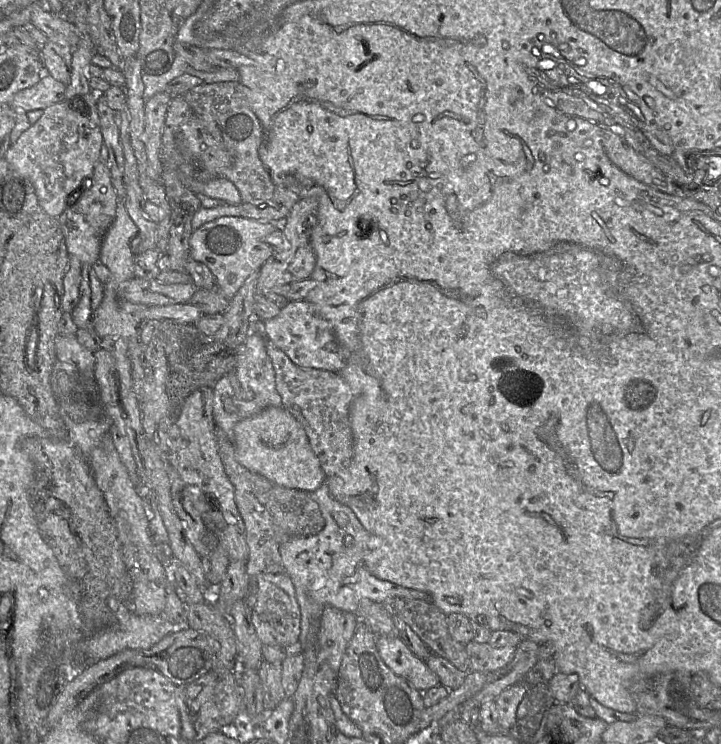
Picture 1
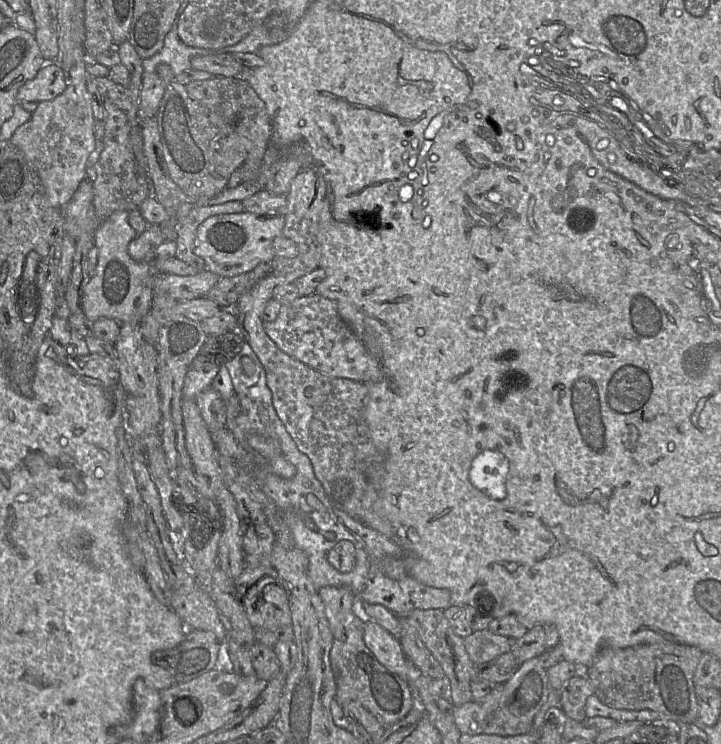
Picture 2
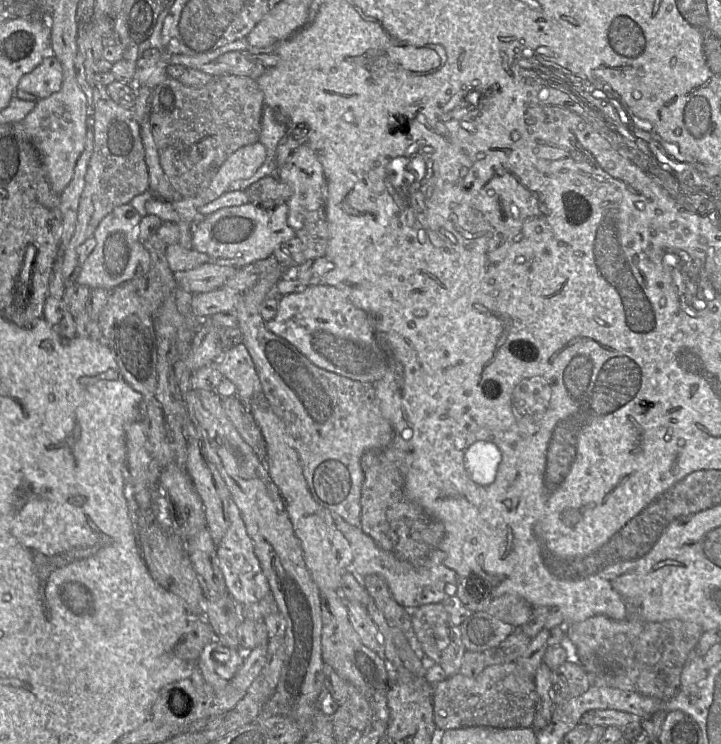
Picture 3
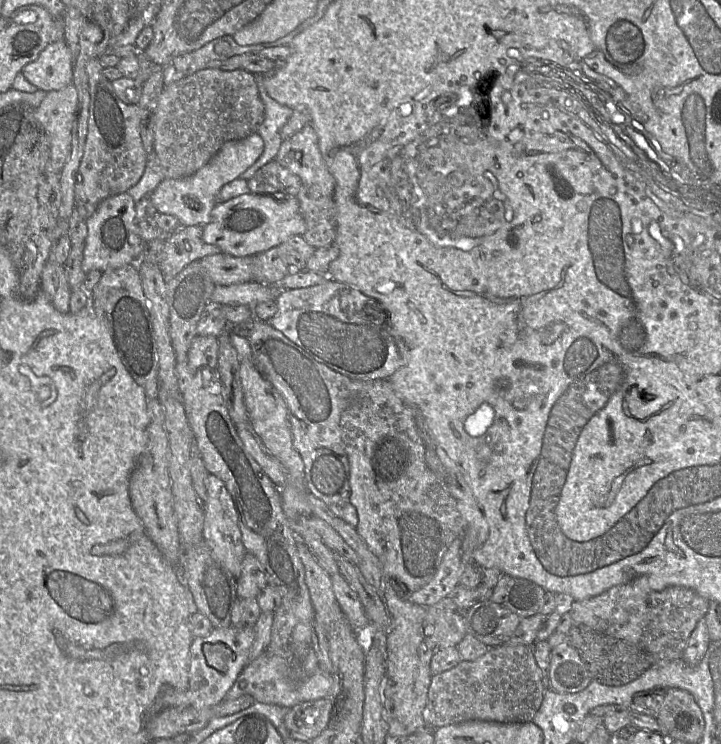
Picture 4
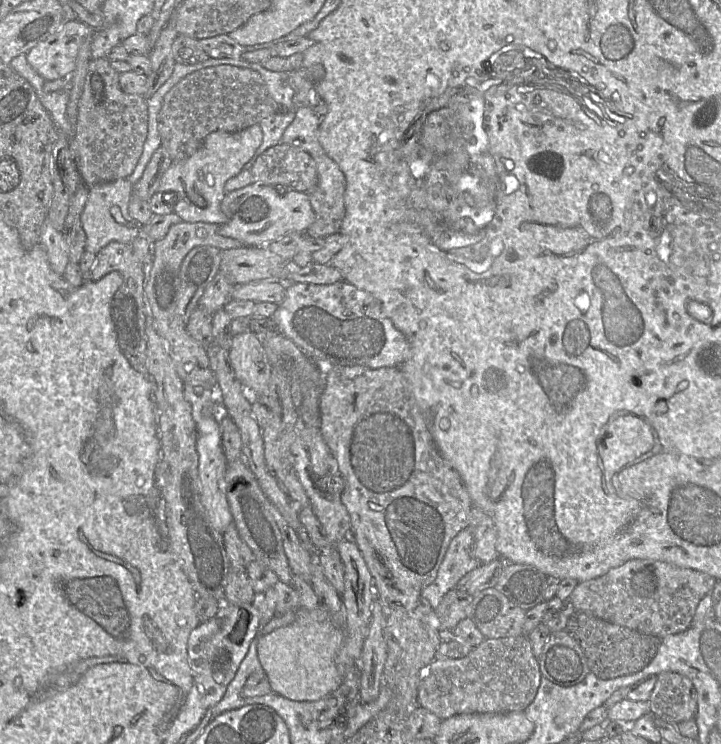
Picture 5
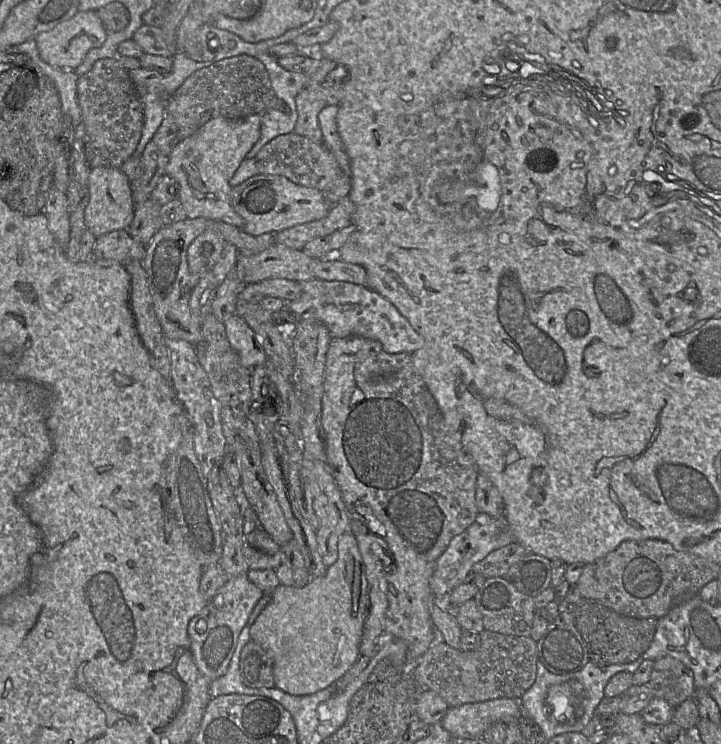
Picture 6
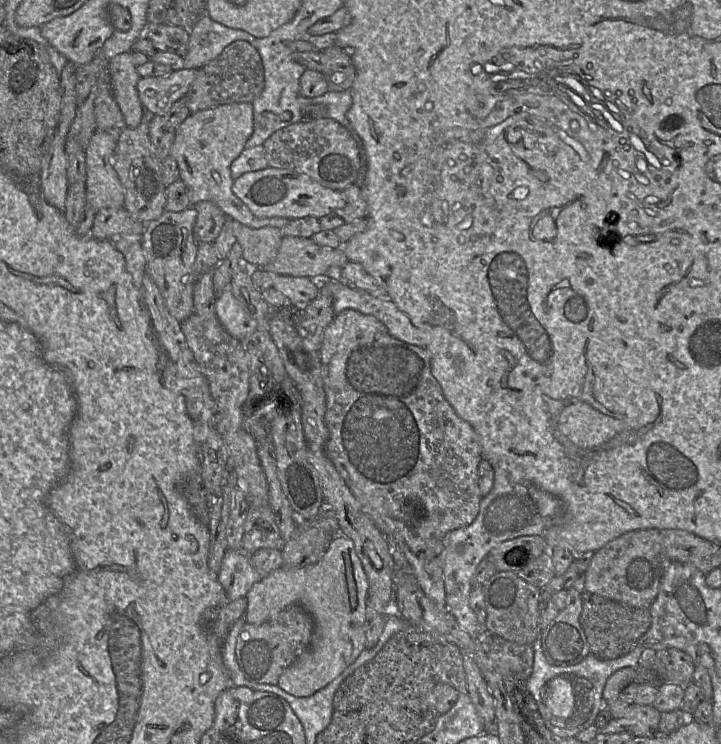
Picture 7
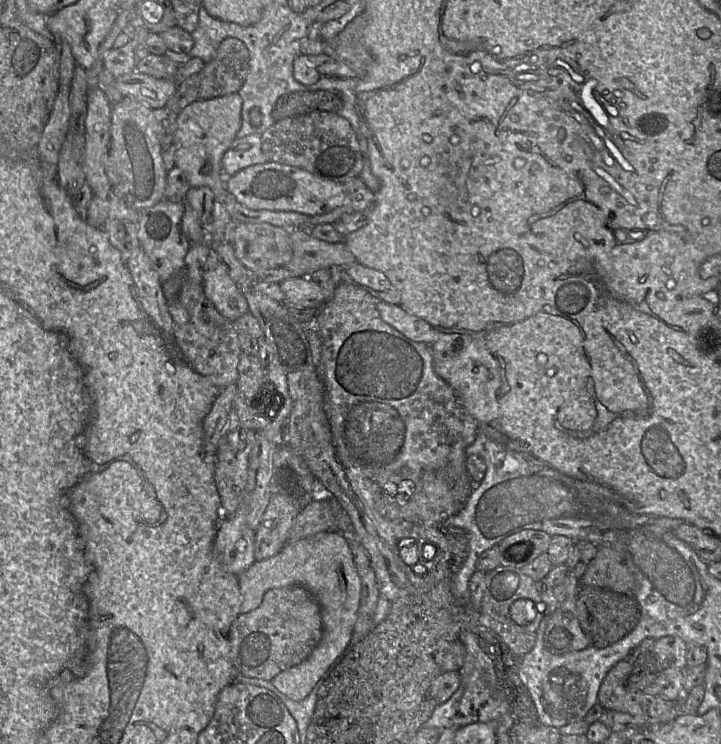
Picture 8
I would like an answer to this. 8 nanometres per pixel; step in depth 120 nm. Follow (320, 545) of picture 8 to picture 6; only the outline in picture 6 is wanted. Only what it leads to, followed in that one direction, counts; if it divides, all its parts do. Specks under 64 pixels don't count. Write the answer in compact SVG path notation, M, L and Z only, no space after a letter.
M351 533L340 536L337 551L336 561L327 567L322 577L311 578L302 587L279 584L269 594L270 602L250 628L251 639L267 652L272 661L275 687L288 694L308 695L335 684L360 656L369 606L366 568L363 566L356 539Z

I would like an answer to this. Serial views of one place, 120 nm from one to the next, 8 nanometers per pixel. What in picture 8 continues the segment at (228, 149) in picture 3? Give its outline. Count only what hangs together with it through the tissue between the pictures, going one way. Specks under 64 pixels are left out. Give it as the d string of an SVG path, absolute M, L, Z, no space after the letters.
M226 38L218 46L212 60L205 63L199 73L199 98L203 100L238 93L249 72L249 51L237 38Z

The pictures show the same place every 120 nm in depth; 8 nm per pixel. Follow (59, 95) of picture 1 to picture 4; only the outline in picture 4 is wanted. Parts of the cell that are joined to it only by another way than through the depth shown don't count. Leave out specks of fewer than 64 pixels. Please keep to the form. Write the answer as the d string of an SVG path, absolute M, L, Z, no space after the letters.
M60 40L49 43L38 58L24 66L21 72L37 89L50 92L61 90L72 83L73 66L71 50L65 40Z

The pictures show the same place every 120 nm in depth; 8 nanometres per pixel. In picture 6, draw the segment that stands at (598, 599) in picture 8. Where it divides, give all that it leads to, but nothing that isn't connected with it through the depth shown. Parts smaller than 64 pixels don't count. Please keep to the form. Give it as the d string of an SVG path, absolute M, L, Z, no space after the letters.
M581 597L574 606L575 626L586 643L589 660L599 667L629 664L650 647L657 627L655 618L621 615L603 604Z

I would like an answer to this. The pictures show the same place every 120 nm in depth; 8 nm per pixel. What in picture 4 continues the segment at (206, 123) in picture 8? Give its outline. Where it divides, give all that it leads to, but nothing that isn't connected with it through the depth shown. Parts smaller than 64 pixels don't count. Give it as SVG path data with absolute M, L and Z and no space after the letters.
M258 132L243 139L228 141L193 175L180 179L164 178L150 194L150 201L158 212L175 216L182 226L204 226L211 221L211 211L217 204L221 188L240 178L263 151L264 141Z

